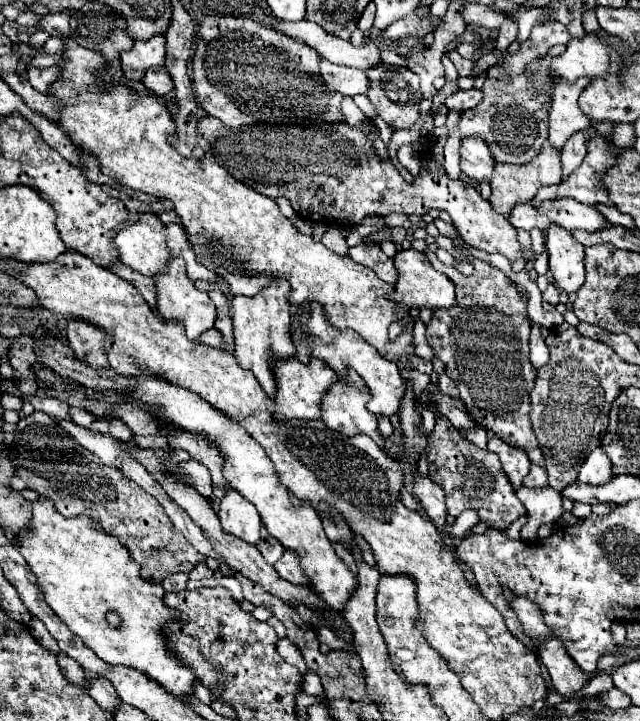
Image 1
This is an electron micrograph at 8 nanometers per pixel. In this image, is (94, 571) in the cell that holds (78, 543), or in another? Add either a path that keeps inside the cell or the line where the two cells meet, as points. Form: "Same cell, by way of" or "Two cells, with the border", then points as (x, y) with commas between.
Same cell, by way of (88, 557)

